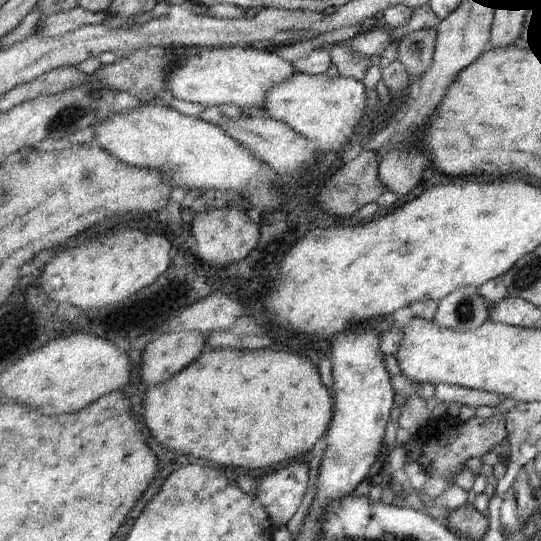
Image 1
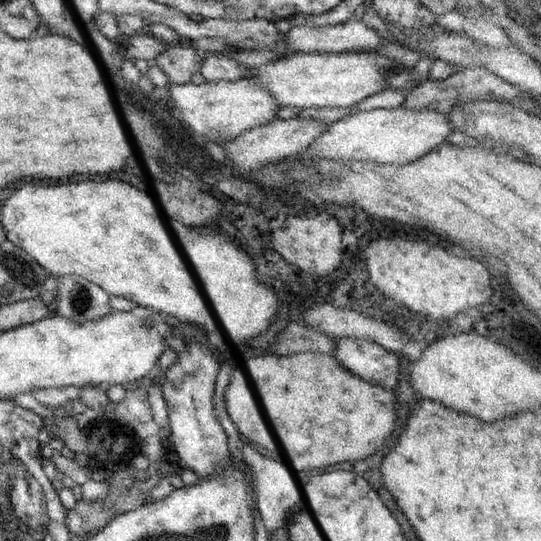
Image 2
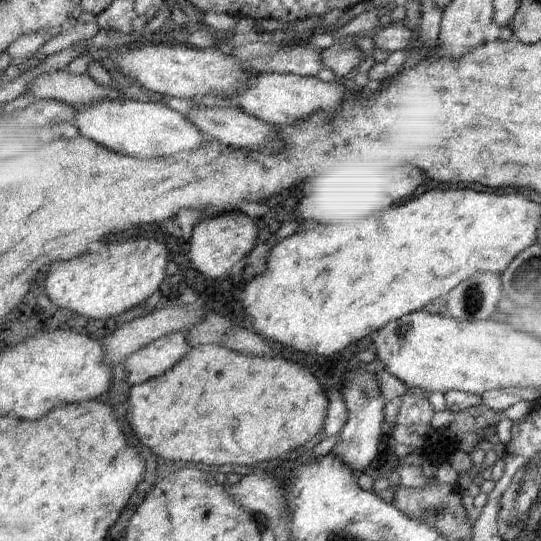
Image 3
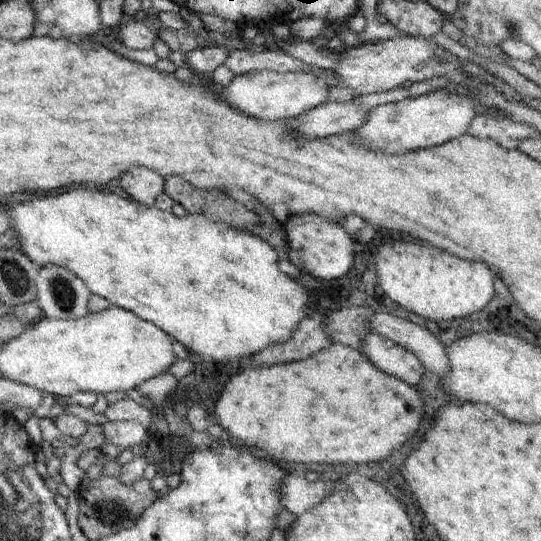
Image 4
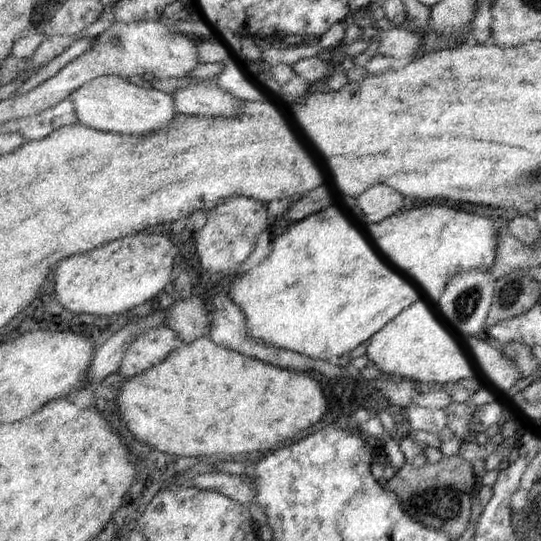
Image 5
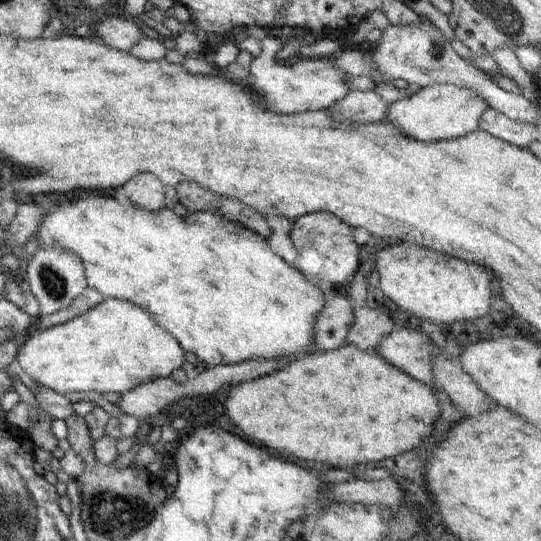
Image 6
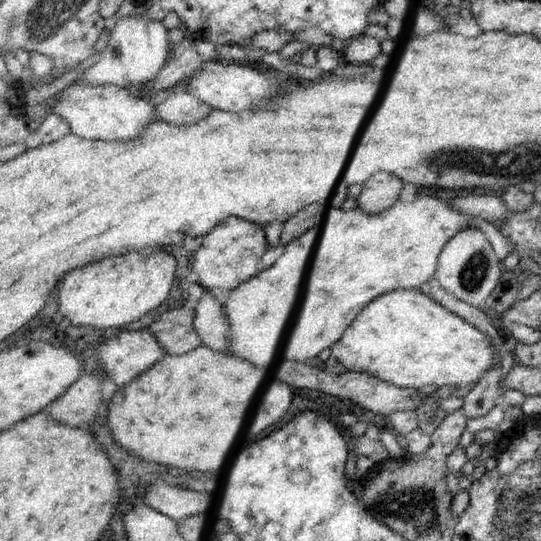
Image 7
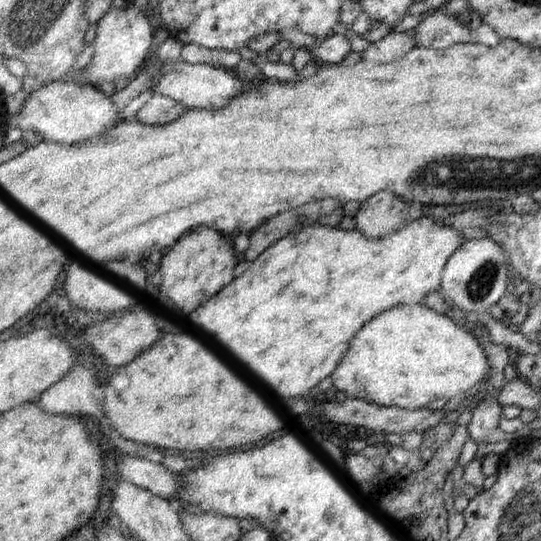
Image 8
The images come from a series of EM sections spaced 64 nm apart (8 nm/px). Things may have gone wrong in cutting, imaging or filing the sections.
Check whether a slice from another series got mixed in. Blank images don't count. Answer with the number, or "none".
none

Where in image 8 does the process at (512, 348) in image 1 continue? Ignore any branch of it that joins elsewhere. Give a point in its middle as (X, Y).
(406, 358)

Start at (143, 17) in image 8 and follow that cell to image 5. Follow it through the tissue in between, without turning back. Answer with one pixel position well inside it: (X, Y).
(129, 50)

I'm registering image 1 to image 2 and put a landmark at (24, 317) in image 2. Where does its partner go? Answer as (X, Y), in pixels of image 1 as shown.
(523, 321)

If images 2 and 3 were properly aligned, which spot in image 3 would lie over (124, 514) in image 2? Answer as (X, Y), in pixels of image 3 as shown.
(425, 518)

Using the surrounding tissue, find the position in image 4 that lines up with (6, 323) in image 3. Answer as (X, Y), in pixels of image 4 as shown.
(534, 323)

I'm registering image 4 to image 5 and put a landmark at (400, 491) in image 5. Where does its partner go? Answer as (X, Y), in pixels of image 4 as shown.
(150, 499)

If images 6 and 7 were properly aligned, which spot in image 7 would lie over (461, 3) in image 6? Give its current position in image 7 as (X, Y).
(89, 7)

